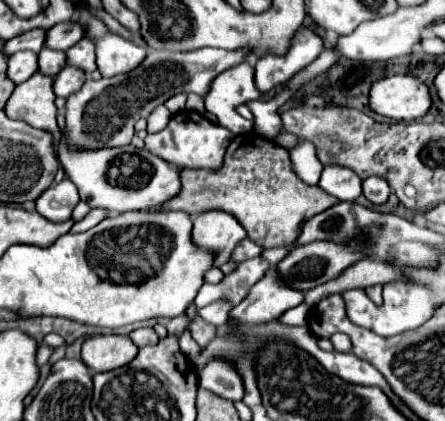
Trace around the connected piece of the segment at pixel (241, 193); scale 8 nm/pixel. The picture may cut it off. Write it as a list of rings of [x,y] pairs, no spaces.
[[[247,133],[247,135],[237,135],[225,155],[225,165],[219,171],[207,171],[207,169],[181,169],[181,191],[177,193],[175,199],[167,201],[167,205],[159,205],[157,211],[185,211],[189,215],[199,215],[205,211],[225,211],[231,213],[243,229],[247,231],[247,237],[255,241],[263,249],[273,249],[273,247],[289,247],[297,241],[303,221],[309,217],[329,209],[331,205],[339,203],[335,197],[327,195],[321,187],[311,187],[303,181],[299,181],[297,173],[291,169],[291,157],[289,151],[279,147],[275,141],[267,141],[265,137],[259,137],[257,133]]]

